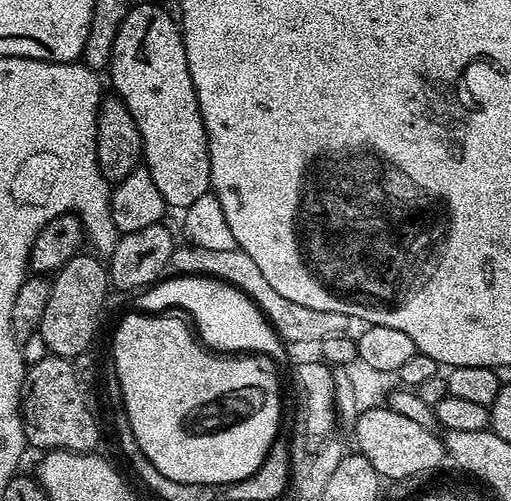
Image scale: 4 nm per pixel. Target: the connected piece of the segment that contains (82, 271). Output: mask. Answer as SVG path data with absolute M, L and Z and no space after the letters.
M81 253L71 258L53 278L50 301L43 310L39 334L45 341L49 354L60 358L75 359L85 354L96 333L98 319L110 289L110 280L105 264Z

